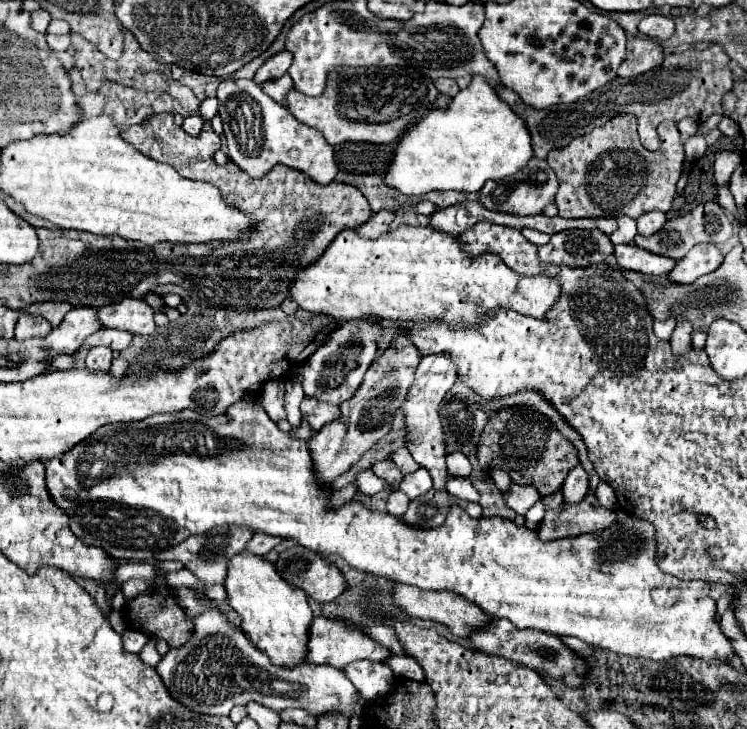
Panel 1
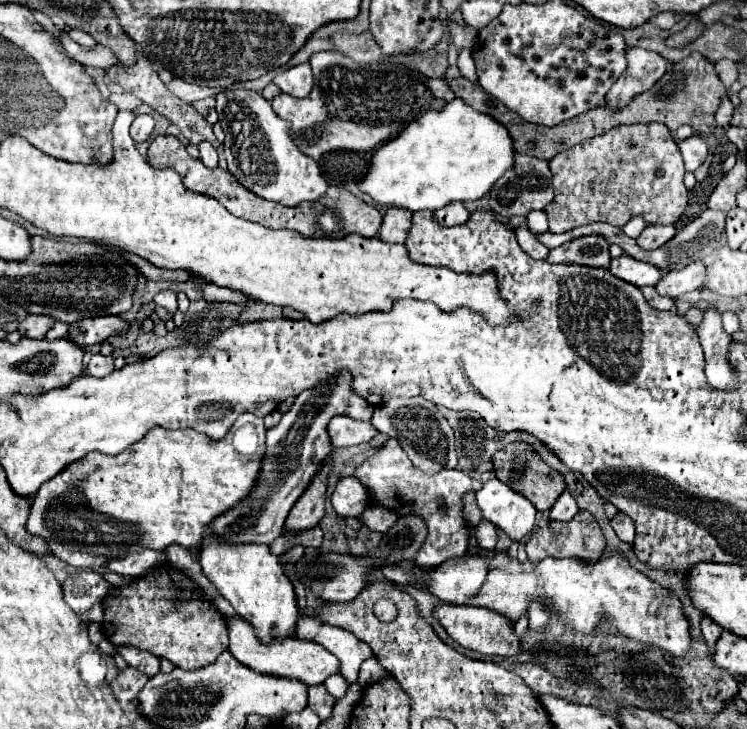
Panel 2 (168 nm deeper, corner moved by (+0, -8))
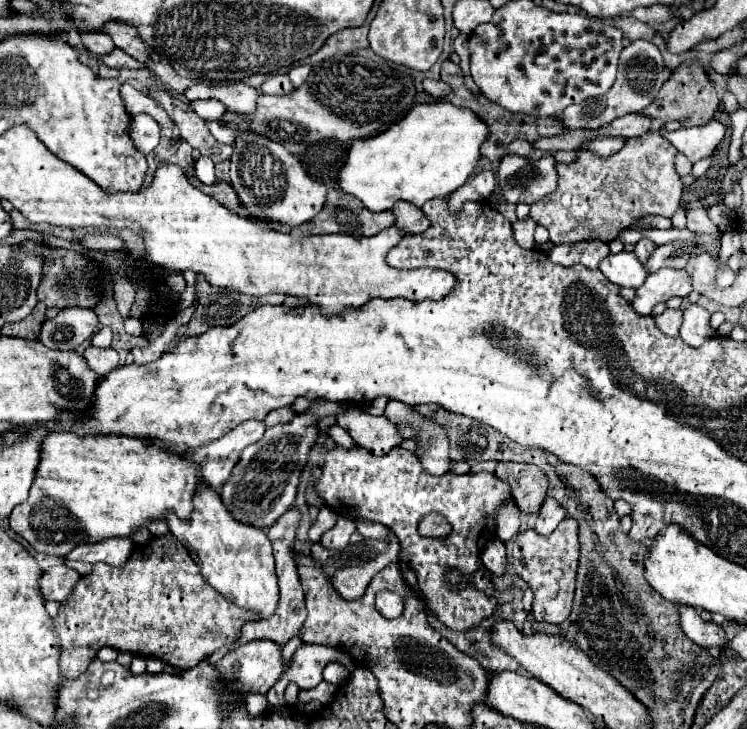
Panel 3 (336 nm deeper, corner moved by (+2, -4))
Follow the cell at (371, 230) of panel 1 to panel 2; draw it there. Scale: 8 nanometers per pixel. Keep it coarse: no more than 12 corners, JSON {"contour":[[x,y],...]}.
{"contour":[[388,208],[380,240],[404,242],[412,212]]}

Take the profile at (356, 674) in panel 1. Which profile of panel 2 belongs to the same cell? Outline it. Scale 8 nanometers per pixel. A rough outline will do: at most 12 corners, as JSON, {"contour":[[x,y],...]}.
{"contour":[[334,674],[324,682],[334,698],[348,692],[350,682]]}

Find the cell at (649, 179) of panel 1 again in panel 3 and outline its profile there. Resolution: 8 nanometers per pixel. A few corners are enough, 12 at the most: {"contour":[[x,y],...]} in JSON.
{"contour":[[656,130],[578,150],[530,208],[552,244],[612,242],[682,200]]}

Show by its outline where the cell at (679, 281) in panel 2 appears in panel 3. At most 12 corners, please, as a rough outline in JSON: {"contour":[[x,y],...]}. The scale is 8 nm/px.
{"contour":[[664,268],[636,288],[632,310],[650,316],[656,302],[686,298],[686,270]]}

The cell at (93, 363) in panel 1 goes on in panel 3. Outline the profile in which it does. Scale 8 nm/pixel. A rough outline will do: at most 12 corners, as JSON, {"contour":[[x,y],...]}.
{"contour":[[88,346],[84,358],[88,366],[106,376],[118,366],[114,348]]}

